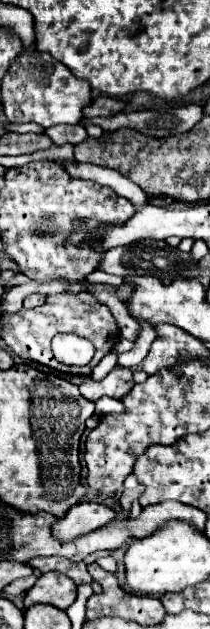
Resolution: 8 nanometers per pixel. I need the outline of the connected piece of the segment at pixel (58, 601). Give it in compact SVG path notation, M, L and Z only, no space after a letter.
M60 571L40 575L36 585L24 597L24 609L36 603L48 603L58 609L68 609L76 601L76 585Z

